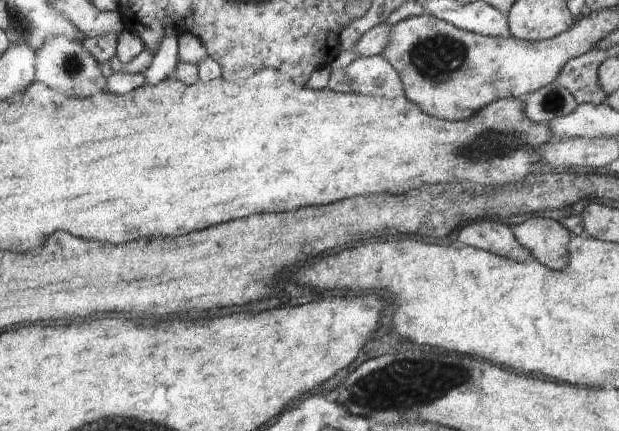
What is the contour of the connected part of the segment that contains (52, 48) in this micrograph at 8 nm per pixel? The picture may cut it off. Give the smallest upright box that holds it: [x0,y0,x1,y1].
[35,36,107,98]

